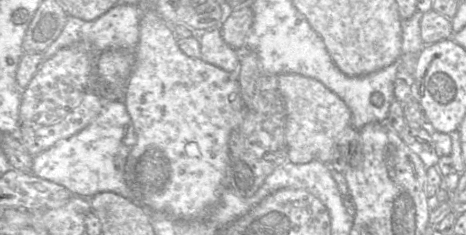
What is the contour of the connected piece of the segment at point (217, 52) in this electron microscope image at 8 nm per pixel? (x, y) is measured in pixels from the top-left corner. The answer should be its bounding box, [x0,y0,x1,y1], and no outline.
[199,26,240,73]

